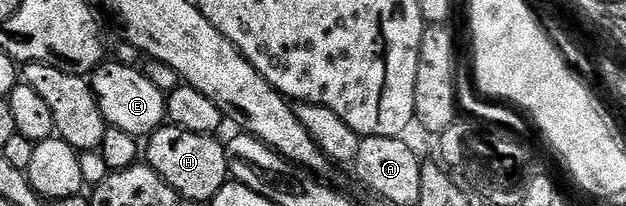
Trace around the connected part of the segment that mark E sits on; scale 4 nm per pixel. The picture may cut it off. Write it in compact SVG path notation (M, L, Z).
M104 62L95 69L90 82L101 114L110 127L133 134L136 138L146 138L158 128L164 127L167 97L161 90L157 90L157 86L153 86L153 82L149 82L146 71L124 64Z

